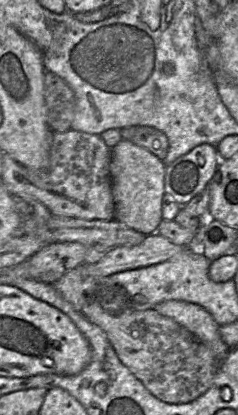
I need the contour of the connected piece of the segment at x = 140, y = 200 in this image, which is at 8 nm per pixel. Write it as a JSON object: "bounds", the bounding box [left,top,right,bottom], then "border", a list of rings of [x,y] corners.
{"bounds":[110,140,166,236],"border":[[[121,140],[111,149],[110,178],[115,203],[115,220],[146,236],[158,233],[163,220],[166,166],[149,150],[128,140]]]}

